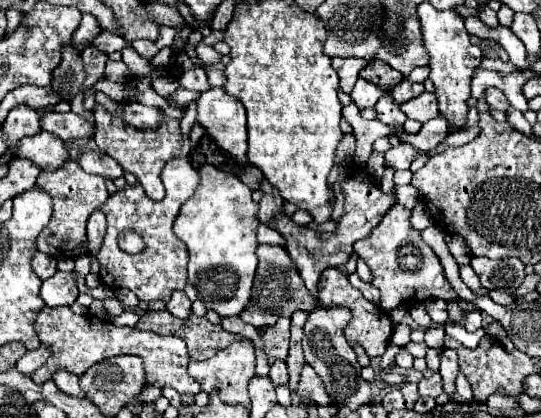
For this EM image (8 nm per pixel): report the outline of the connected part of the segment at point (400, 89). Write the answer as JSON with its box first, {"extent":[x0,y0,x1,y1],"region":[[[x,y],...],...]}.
{"extent":[392,80,424,104],"region":[[[402,80],[400,84],[396,84],[394,88],[392,88],[392,98],[398,102],[398,104],[402,104],[402,102],[408,102],[408,100],[412,100],[412,98],[416,98],[418,94],[422,94],[424,92],[424,84],[416,84],[416,82],[410,82],[410,80]]]}

